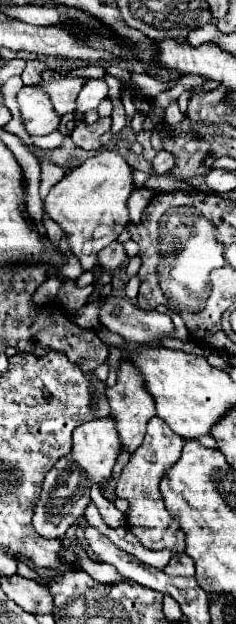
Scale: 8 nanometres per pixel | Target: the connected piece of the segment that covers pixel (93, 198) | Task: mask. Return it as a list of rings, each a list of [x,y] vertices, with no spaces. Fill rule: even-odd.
[[[99,151],[81,167],[75,167],[59,181],[43,201],[43,211],[61,225],[67,235],[71,253],[79,259],[83,271],[91,271],[97,263],[97,253],[113,243],[129,223],[127,199],[135,191],[131,181],[133,169],[115,151]]]

